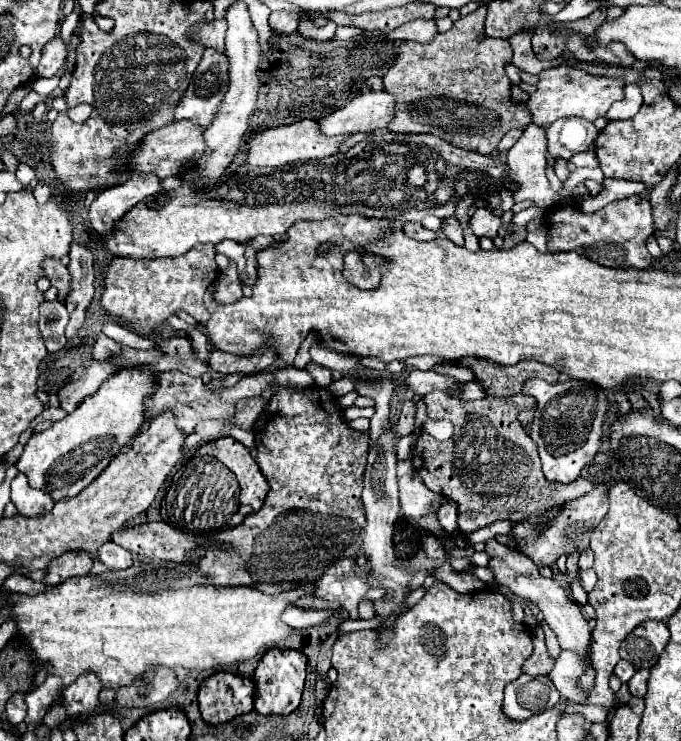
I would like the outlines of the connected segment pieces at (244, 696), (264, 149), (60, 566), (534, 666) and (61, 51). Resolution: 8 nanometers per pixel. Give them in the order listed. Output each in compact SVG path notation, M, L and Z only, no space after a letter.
M218 672L206 678L198 692L200 714L206 724L222 724L254 708L252 678Z
M300 120L294 122L290 126L280 126L280 128L270 128L264 130L260 134L256 134L250 142L248 142L248 164L252 166L284 166L288 162L296 162L296 160L310 160L310 158L326 158L332 156L340 150L340 146L350 138L350 134L346 136L326 136L322 134L322 130L318 130L318 122L316 120Z
M62 554L60 558L54 558L46 570L44 570L44 578L42 582L46 586L58 586L64 580L72 578L72 576L84 576L88 574L92 568L92 562L76 562L76 560L66 560L66 554Z
M534 628L532 630L532 642L534 642L534 652L532 656L524 662L522 670L530 676L540 676L540 674L548 674L554 666L554 658L550 656L546 644L544 644L544 632L542 628Z
M54 36L44 48L42 48L42 60L38 64L36 76L42 78L52 78L56 76L56 72L62 68L66 60L66 44L60 36Z

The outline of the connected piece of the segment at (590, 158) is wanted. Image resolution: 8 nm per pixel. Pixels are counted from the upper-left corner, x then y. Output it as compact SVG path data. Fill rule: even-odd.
M578 152L578 154L574 154L572 162L574 162L576 166L588 166L588 168L598 168L598 160L596 160L596 154L592 154L592 152Z

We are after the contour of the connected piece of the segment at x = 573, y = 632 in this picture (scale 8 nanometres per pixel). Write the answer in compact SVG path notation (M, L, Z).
M488 540L484 552L488 554L488 568L492 570L496 584L508 588L512 594L516 594L520 598L528 598L534 604L538 604L540 612L544 614L544 620L556 632L560 648L562 650L570 650L570 652L574 652L576 656L582 658L582 664L584 664L586 670L578 678L578 688L582 692L590 692L590 688L594 686L594 678L596 678L594 668L590 666L590 660L588 660L588 654L590 654L590 628L588 628L588 622L582 616L578 604L572 600L570 592L562 586L560 580L542 578L538 568L534 566L534 562L530 558L526 558L524 554L520 554L520 552L508 548L508 546L504 546L504 544L496 542L496 540Z

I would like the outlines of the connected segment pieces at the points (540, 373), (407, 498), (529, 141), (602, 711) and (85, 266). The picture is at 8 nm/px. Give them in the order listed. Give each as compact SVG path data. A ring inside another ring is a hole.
M458 360L458 366L466 366L474 372L476 382L482 384L486 396L514 396L514 394L522 394L524 384L532 378L542 378L548 384L556 384L560 374L558 370L554 370L552 366L534 362L534 360L524 360L518 362L516 366L504 368L492 362L476 362L476 360Z
M416 474L400 476L398 490L400 490L400 508L406 518L420 518L432 514L442 504L442 496L428 490L426 484Z
M526 126L524 134L520 136L520 140L508 150L508 166L512 170L514 180L520 184L520 190L514 194L514 202L524 202L524 200L532 200L536 206L540 208L552 208L554 204L558 204L560 196L558 192L554 192L548 184L548 178L544 176L544 170L548 166L546 162L546 132L540 126Z
M568 704L566 710L568 710L568 712L580 712L580 714L584 714L584 718L586 718L588 722L600 722L600 724L608 724L610 714L612 714L612 710L608 710L608 708L604 708L604 706L590 706L590 704L588 704L588 706Z
M72 242L68 256L70 256L68 270L72 274L72 292L66 298L66 308L70 314L66 336L72 338L76 330L84 324L86 308L94 296L94 254L90 246Z

